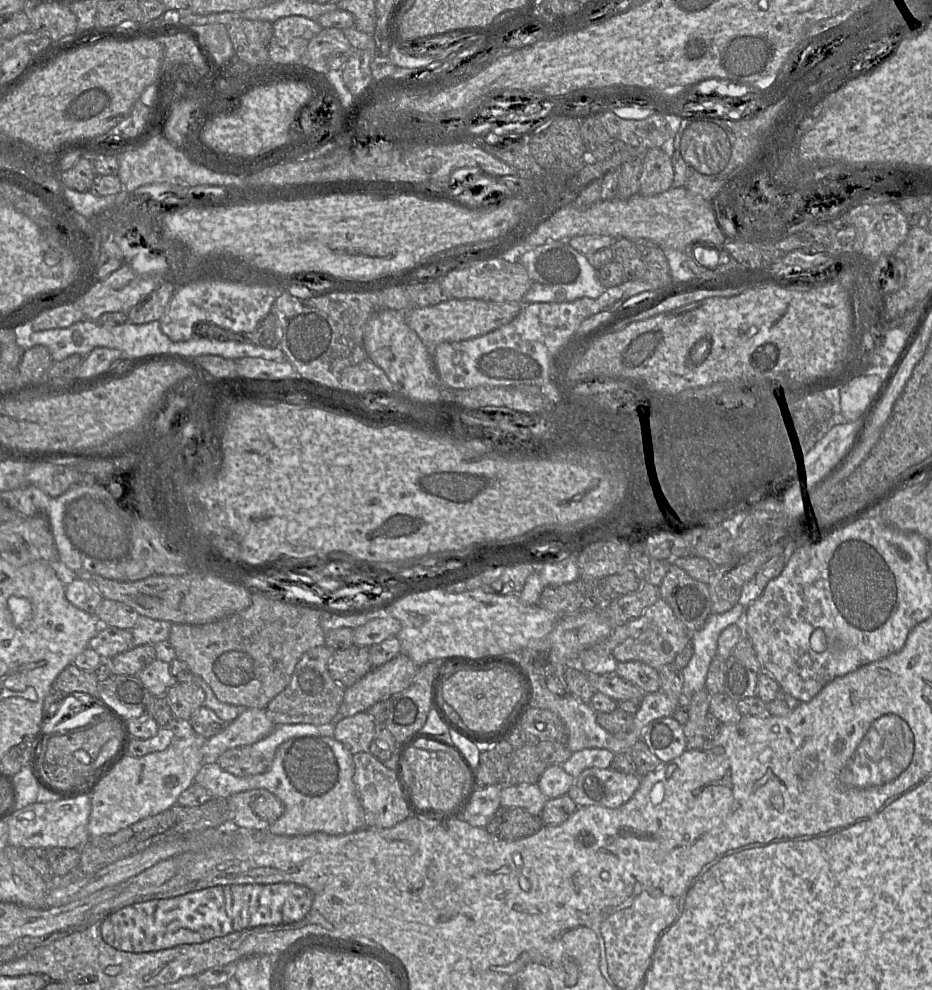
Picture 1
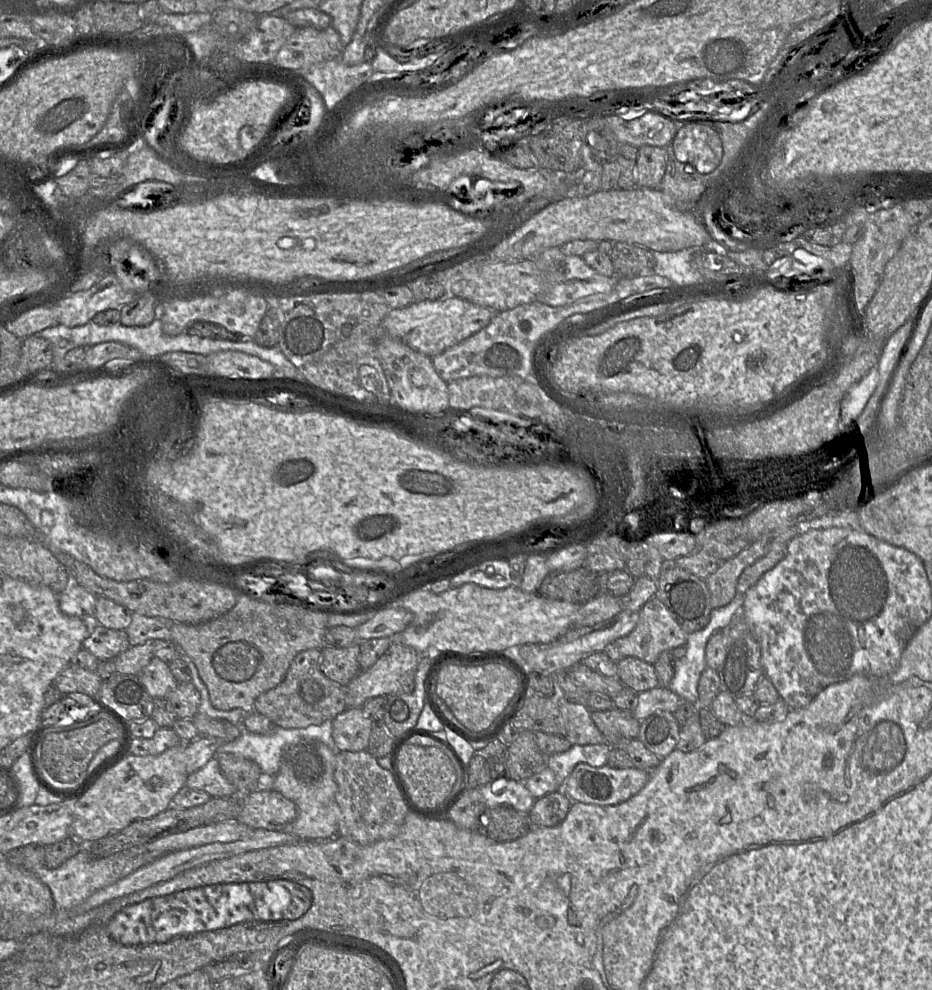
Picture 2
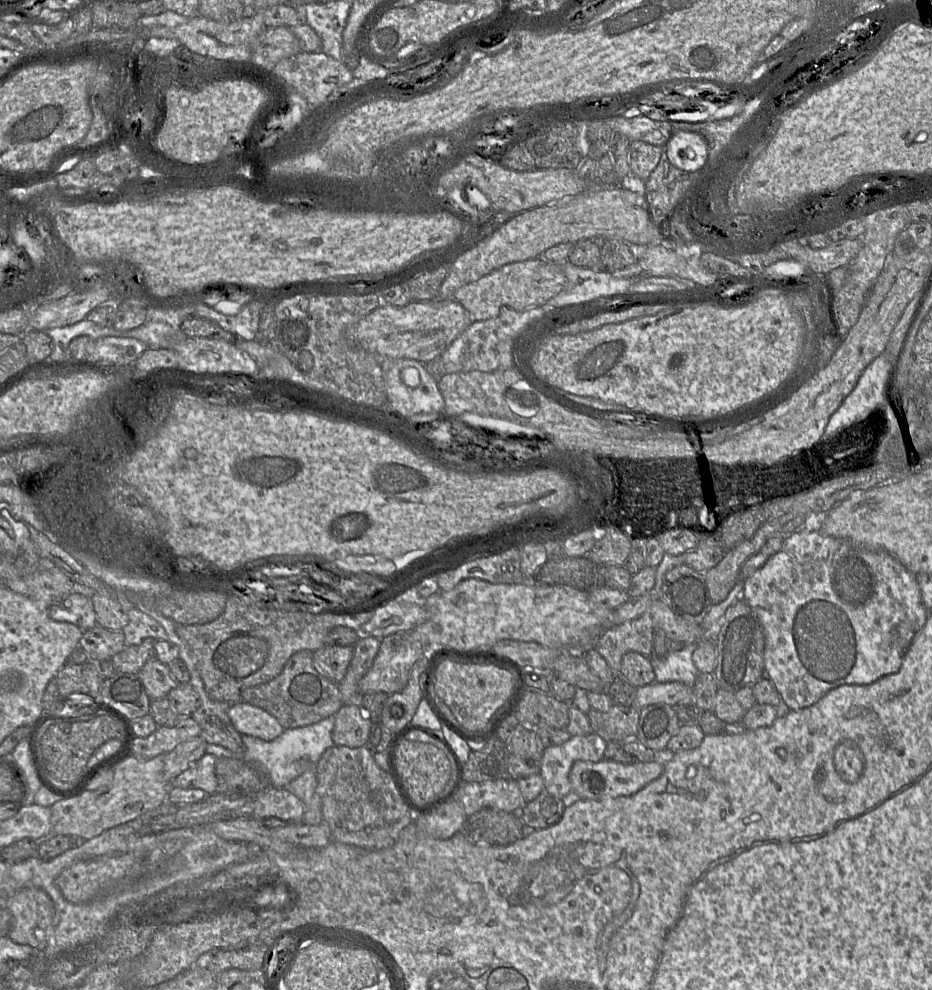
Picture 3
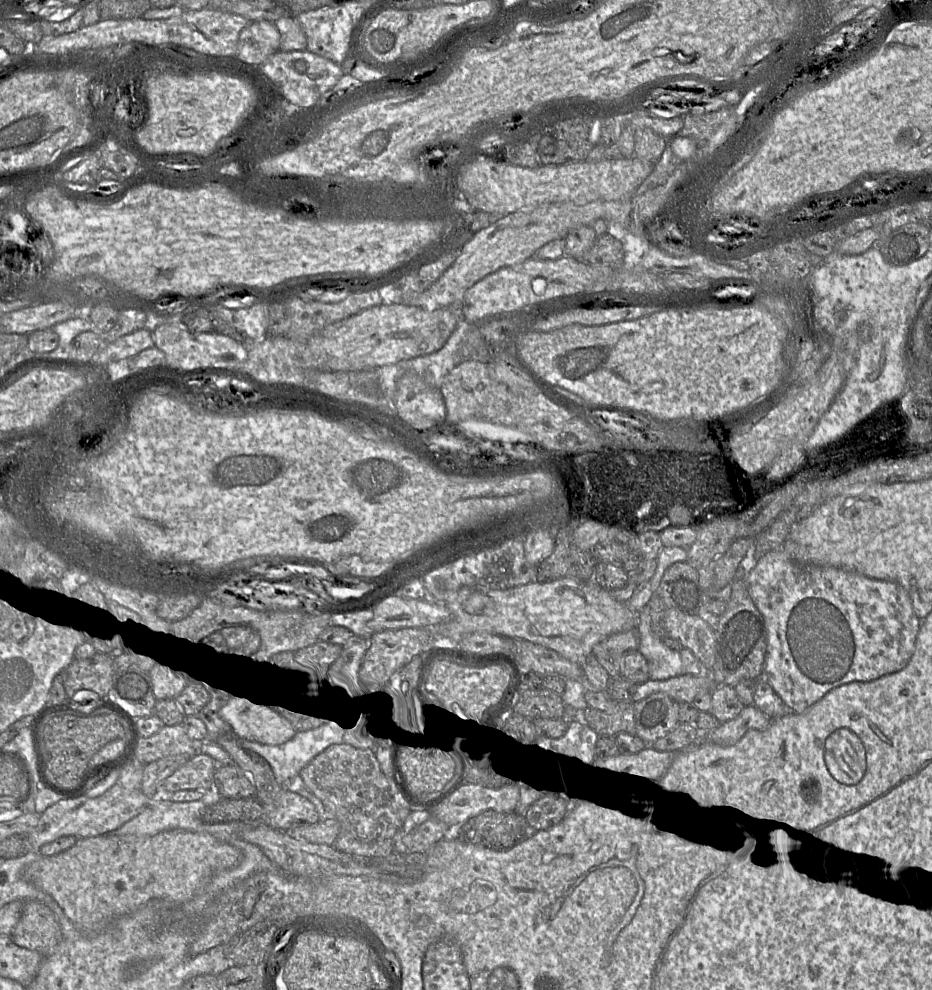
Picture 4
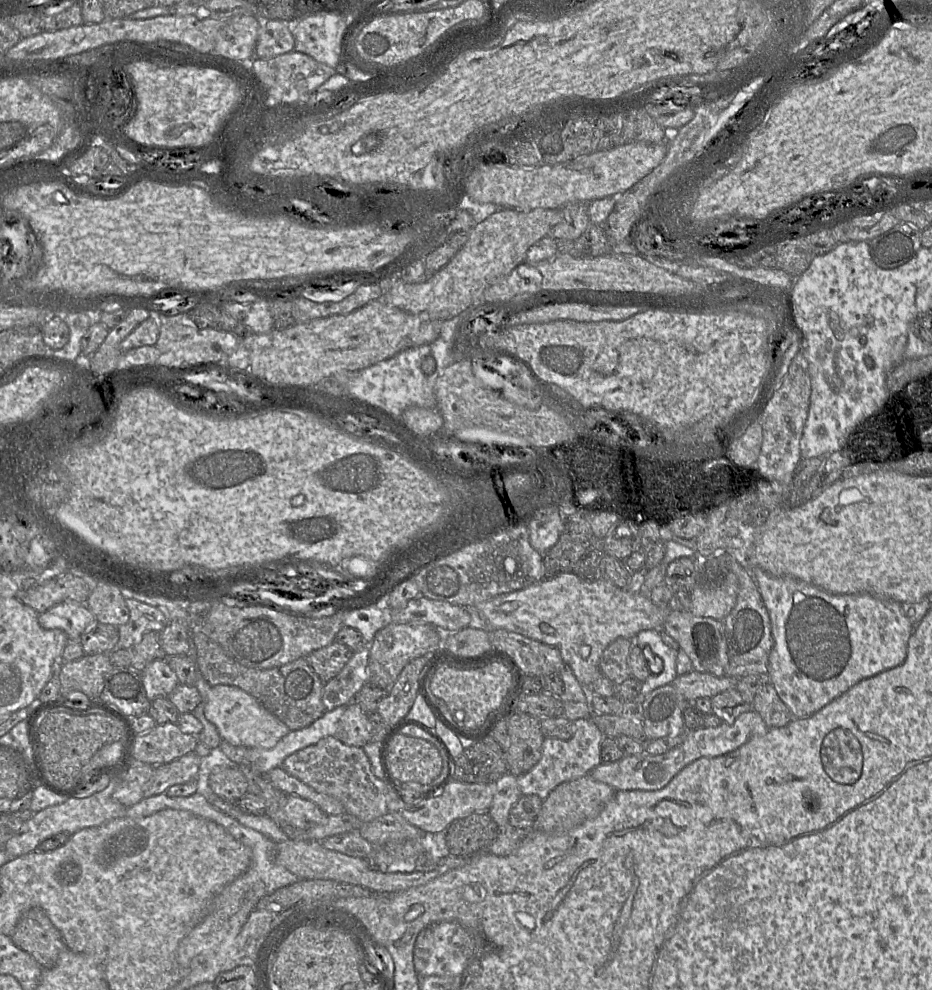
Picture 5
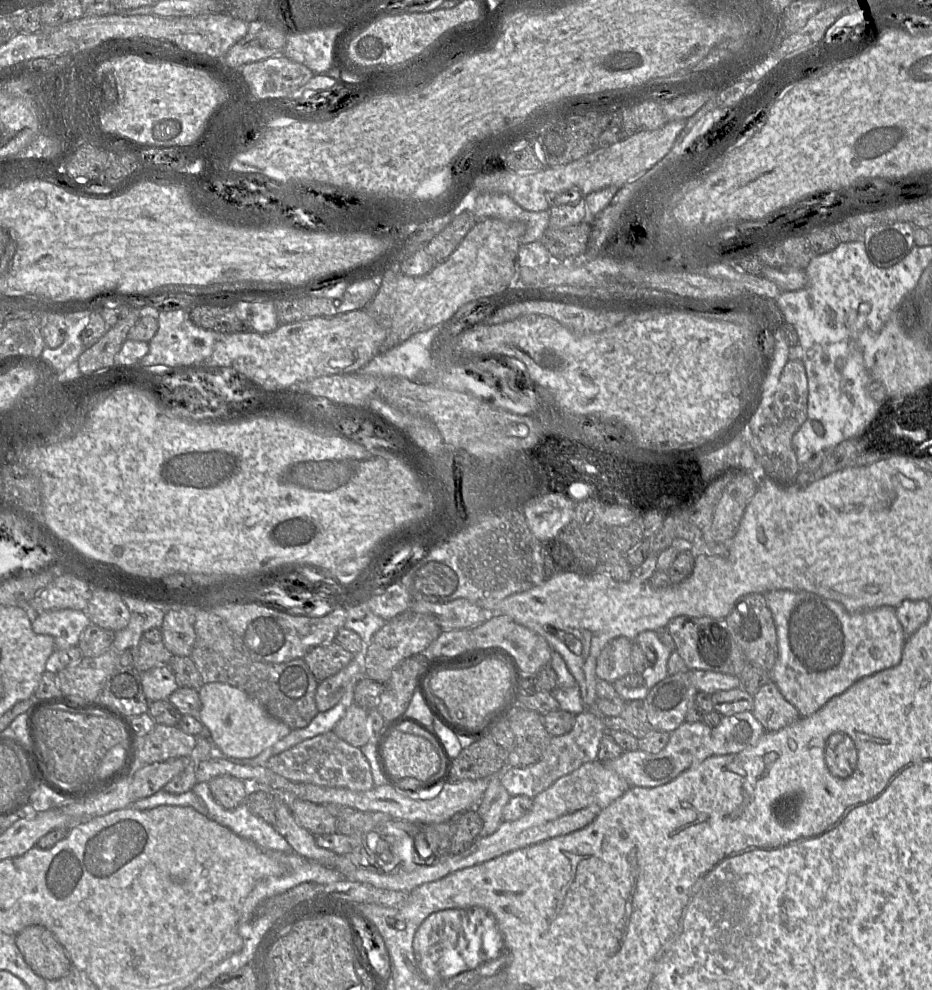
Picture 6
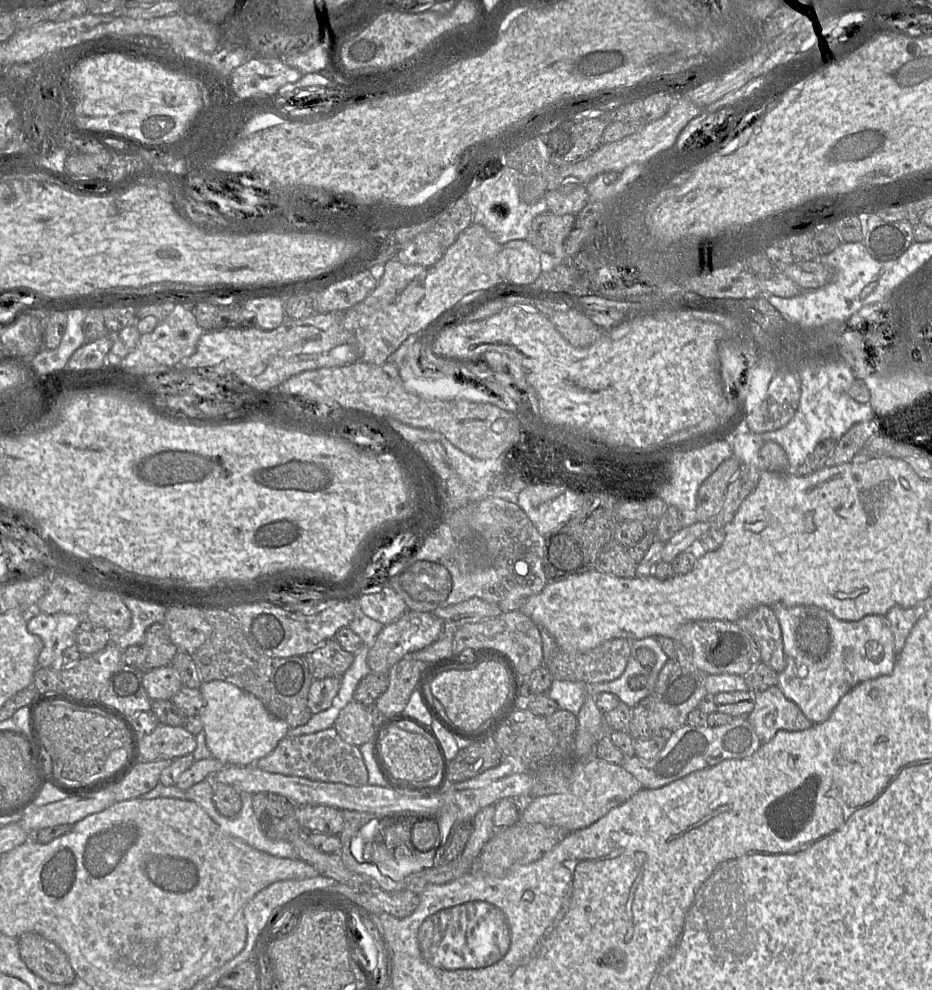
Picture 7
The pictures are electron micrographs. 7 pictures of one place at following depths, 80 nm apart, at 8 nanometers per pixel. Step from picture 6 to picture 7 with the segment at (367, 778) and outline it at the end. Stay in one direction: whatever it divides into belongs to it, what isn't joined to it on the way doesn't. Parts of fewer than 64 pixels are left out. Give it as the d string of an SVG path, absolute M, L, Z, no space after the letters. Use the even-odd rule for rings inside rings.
M334 727L313 734L285 737L269 755L254 765L269 773L314 781L342 783L349 786L368 784L368 770L359 747L346 743Z

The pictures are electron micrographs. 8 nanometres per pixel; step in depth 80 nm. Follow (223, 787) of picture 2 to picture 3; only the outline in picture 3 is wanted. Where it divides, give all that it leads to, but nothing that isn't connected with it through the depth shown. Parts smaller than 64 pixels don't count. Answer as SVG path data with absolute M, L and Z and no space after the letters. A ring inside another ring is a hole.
M205 753L198 761L180 773L171 782L171 787L183 789L202 789L207 795L218 792L215 775L217 758Z

